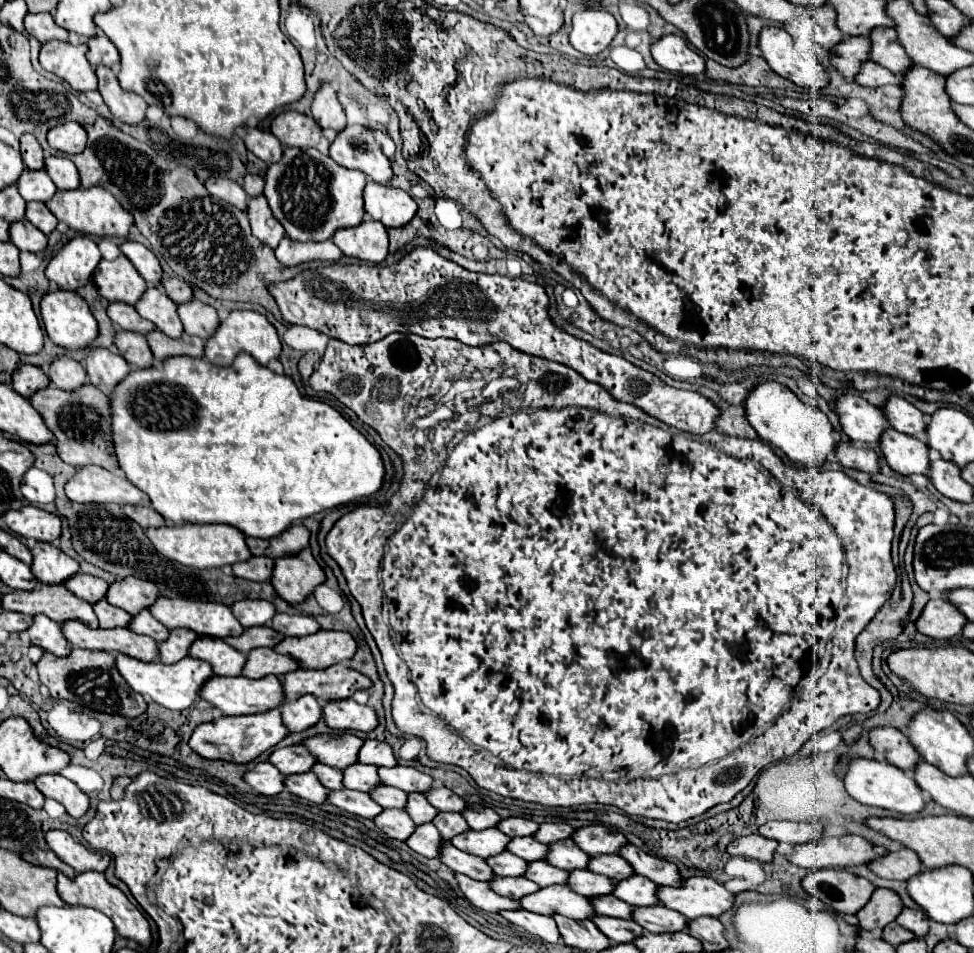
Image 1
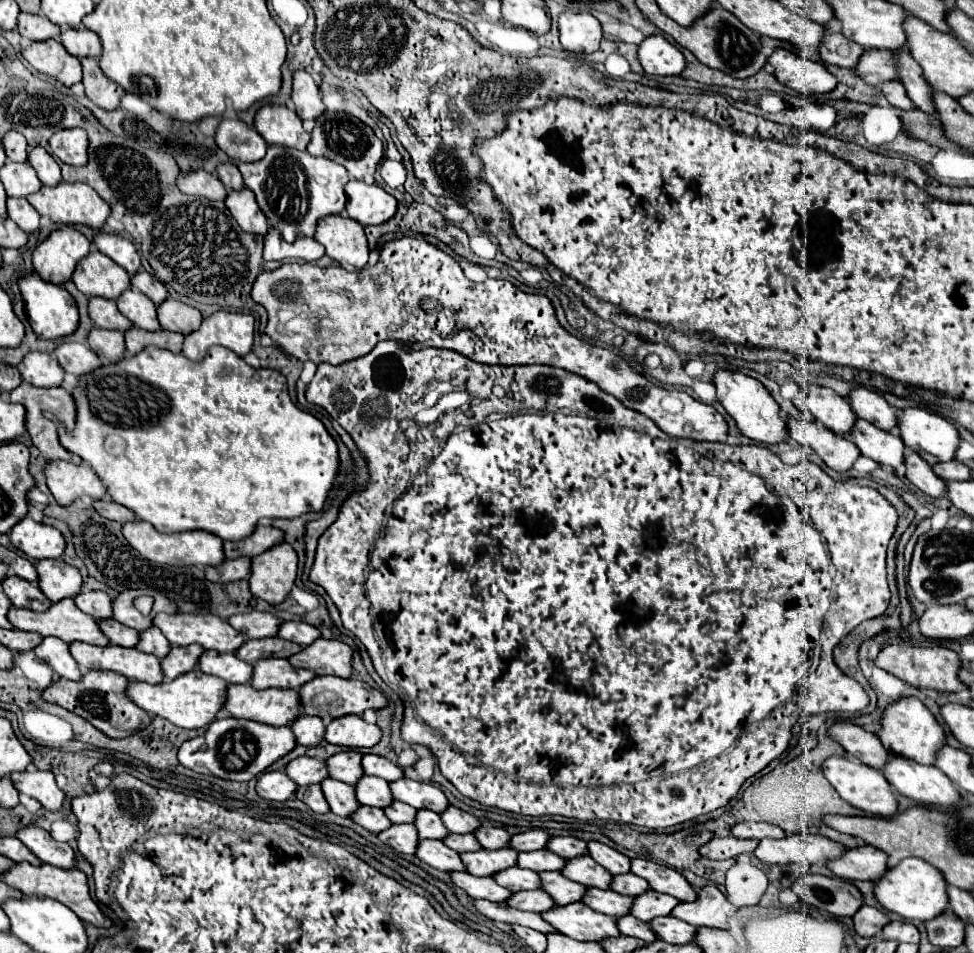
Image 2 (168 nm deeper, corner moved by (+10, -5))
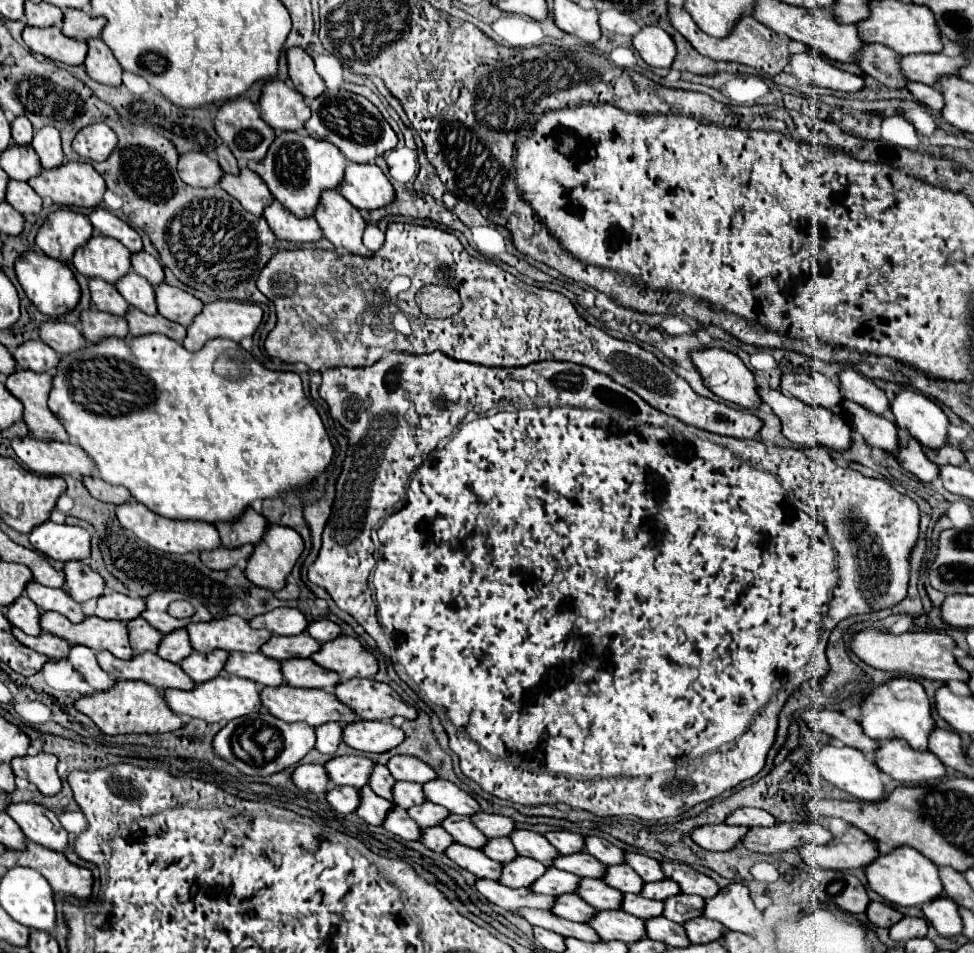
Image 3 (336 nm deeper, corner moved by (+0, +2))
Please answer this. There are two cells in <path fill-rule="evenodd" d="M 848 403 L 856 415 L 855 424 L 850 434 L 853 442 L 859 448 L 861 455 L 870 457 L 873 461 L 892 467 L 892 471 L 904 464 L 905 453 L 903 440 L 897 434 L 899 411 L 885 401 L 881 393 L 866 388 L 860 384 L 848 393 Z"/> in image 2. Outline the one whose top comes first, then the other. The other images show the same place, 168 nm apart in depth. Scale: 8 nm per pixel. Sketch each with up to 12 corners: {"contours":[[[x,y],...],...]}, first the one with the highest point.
{"contours":[[[858,384],[848,393],[856,418],[897,433],[899,411]],[[856,418],[850,434],[861,455],[889,465],[904,464],[897,433]]]}

